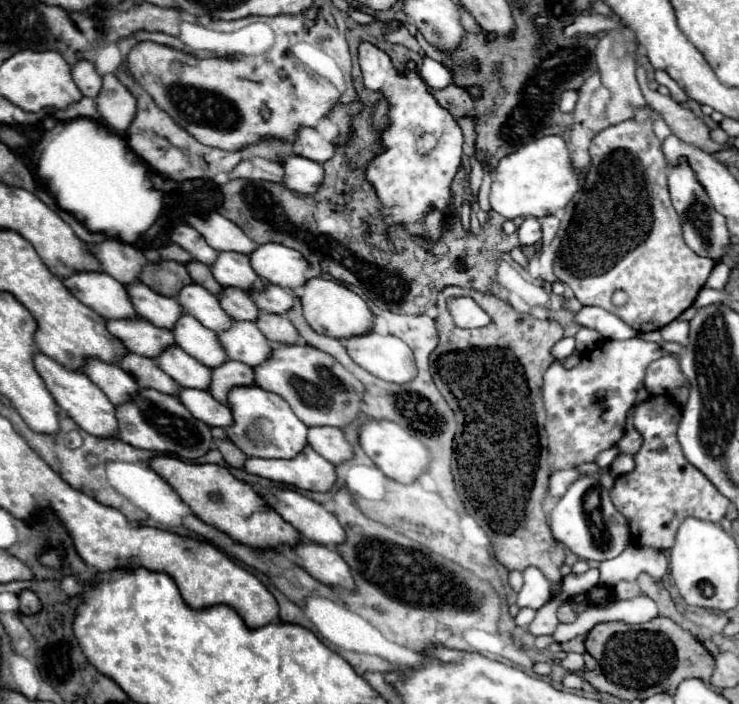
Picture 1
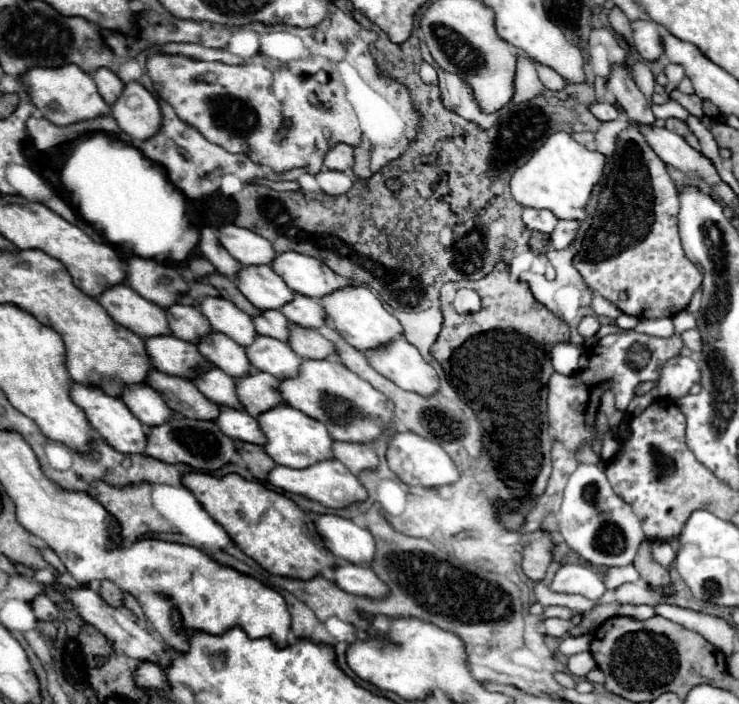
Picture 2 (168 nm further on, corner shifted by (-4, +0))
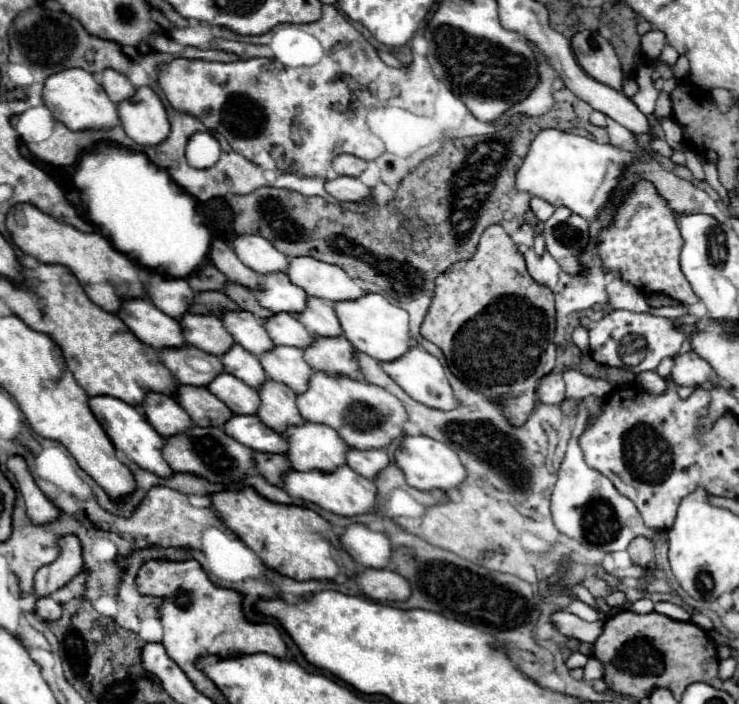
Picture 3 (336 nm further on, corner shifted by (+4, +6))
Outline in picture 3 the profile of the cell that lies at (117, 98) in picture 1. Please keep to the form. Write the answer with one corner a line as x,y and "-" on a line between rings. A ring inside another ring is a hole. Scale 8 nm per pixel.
140,87
130,101
118,105
122,127
142,147
160,145
170,135
168,113
150,87

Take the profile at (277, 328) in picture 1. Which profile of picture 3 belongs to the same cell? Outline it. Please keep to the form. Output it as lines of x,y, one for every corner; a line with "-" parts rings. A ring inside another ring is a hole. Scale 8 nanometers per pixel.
316,337
314,345
304,349
304,357
314,371
356,381
364,379
356,359
356,349
346,337

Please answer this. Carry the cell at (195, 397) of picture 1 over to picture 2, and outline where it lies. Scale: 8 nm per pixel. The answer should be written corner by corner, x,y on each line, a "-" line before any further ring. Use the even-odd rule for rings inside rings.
220,407
218,417
214,419
220,427
220,431
232,439
238,441
246,441
246,443
264,443
264,435
258,427
258,421
250,415
246,415
246,411
242,409
234,409
234,407

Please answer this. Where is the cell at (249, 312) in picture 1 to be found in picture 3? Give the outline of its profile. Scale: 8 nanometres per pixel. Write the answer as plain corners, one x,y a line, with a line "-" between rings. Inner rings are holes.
278,313
270,319
266,319
264,325
266,325
266,331
270,333
270,337
276,345
288,345
288,347
304,349
304,347
314,343
314,335
310,335
306,331
306,327
296,317
292,317
290,313

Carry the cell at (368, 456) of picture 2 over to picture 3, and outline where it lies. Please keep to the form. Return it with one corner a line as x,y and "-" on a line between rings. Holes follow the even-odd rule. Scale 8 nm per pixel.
370,449
370,451
348,451
348,467
354,469
358,475
374,481
380,471
384,471
390,465
390,457
384,449

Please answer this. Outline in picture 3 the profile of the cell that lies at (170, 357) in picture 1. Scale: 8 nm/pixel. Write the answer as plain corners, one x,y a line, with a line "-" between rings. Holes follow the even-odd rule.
230,373
218,375
210,385
210,393
214,393
220,401
224,401
234,415
256,415
260,407
258,391
248,387
244,381

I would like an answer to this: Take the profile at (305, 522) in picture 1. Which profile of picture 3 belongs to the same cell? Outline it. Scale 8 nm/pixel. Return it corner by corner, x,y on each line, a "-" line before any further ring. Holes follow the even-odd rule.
350,525
344,529
340,541
360,567
386,569
390,563
392,545
384,533
372,531
364,525

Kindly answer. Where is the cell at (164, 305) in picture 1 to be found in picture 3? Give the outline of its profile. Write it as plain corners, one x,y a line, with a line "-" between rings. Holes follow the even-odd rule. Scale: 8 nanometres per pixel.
188,313
180,321
184,329
186,343
198,347
210,355
224,355
232,345
234,337
222,325
222,319
216,315
192,315

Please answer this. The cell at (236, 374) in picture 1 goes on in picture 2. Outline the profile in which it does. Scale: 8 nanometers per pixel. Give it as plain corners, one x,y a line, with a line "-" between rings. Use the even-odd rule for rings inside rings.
250,371
244,377
236,379
236,395
244,411
252,417
268,411
270,407
282,403
278,395
278,379
264,371

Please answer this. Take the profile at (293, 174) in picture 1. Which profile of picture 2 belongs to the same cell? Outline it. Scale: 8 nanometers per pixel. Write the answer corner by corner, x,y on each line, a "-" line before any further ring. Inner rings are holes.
322,169
314,177
326,195
342,195
352,187
352,177
350,173
344,173
344,171

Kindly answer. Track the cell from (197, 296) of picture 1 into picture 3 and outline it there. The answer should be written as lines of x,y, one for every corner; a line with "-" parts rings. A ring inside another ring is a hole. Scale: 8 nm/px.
230,311
226,315
220,315
220,319
226,325
226,329
230,329
236,343
242,345
246,351
250,351
252,355
258,357
258,355
272,351
276,347
264,327
264,321
254,317
252,313

